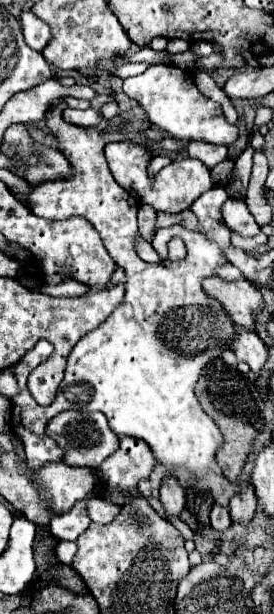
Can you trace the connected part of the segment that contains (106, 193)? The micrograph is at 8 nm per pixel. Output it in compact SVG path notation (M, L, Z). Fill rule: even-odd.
M63 99L53 101L45 113L45 125L57 139L57 149L69 159L72 175L69 179L55 179L49 183L41 183L41 187L29 187L29 207L37 217L43 217L43 219L69 219L77 215L85 217L87 221L95 219L97 223L93 227L97 227L97 231L99 227L103 227L103 221L109 221L109 233L101 231L101 241L109 253L109 235L121 235L125 237L125 241L129 241L129 239L135 239L135 231L137 231L139 201L131 197L121 185L117 185L117 181L113 179L107 167L105 153L103 153L107 143L125 141L127 137L123 129L107 129L107 131L83 129L83 127L97 127L101 121L101 115L95 109L77 111L77 109L70 107L65 109L65 107L67 103ZM75 157L79 159L75 161Z

